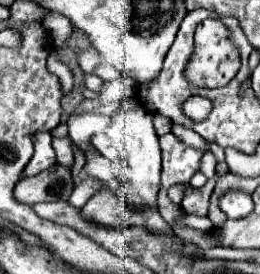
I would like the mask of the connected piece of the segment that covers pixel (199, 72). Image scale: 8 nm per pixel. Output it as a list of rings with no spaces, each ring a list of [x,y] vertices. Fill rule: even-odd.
[[[206,19],[198,25],[194,35],[194,51],[186,63],[184,77],[194,87],[222,87],[227,85],[240,69],[240,59],[237,57],[235,45],[230,40],[230,33],[218,19]]]

